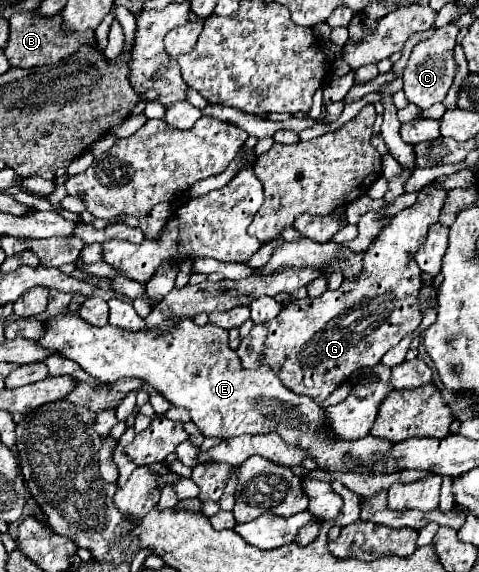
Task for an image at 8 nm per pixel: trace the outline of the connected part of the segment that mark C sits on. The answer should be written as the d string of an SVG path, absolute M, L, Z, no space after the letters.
M445 25L445 27L439 27L429 39L423 39L413 47L407 67L403 71L403 91L409 103L415 103L417 107L427 109L433 103L439 103L445 99L449 87L453 85L453 75L457 67L453 59L453 47L457 41L457 33L459 29L455 25Z

